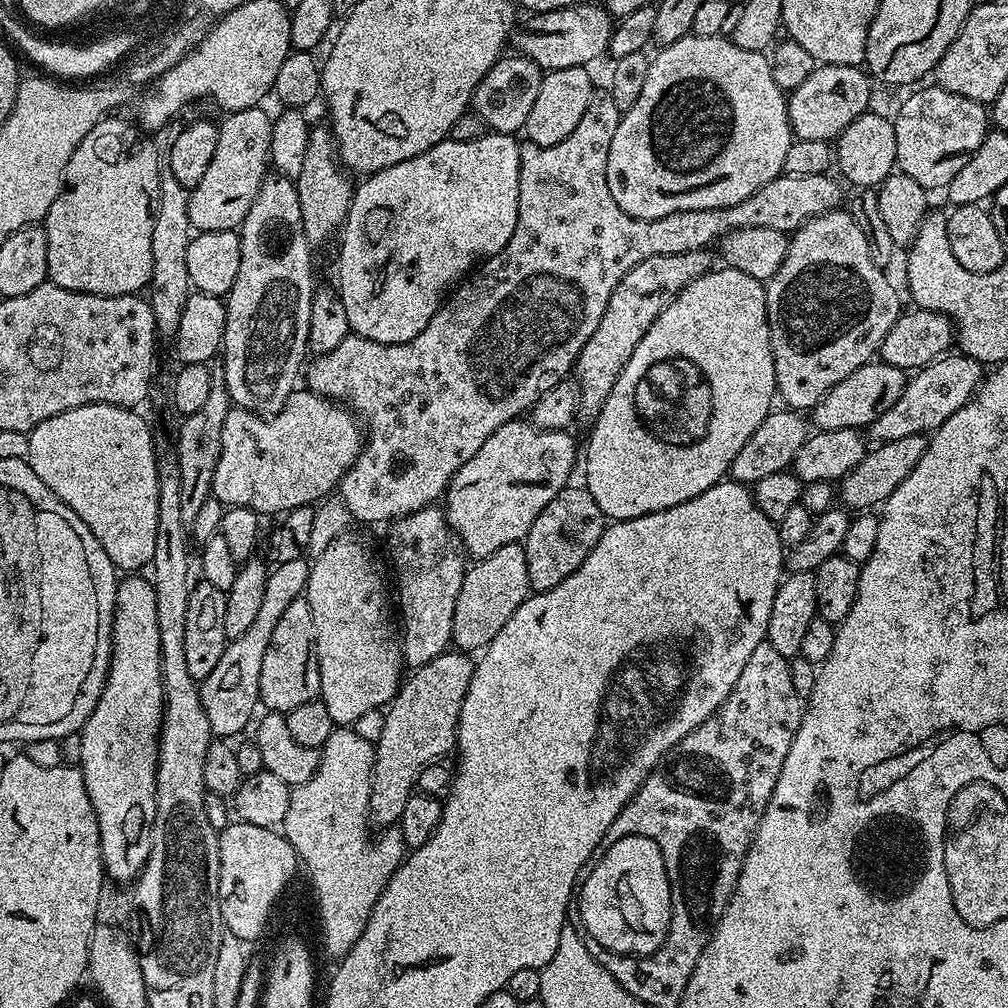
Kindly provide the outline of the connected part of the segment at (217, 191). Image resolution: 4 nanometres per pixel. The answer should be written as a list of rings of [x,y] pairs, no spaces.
[[[263,107],[247,108],[237,112],[227,113],[220,120],[218,127],[218,142],[214,156],[206,167],[205,174],[198,186],[190,191],[189,222],[196,232],[231,232],[239,229],[243,224],[246,214],[250,214],[250,206],[260,189],[260,183],[270,168],[271,130],[273,117],[263,112]]]

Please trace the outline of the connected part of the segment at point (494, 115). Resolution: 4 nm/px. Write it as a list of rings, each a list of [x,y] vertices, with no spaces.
[[[519,54],[501,55],[472,92],[471,107],[493,133],[516,134],[525,127],[542,79],[542,70],[530,58]]]

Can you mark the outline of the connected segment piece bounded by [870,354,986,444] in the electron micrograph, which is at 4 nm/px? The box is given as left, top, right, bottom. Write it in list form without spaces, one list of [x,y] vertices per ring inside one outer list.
[[[945,354],[939,360],[930,361],[925,368],[917,368],[908,376],[908,385],[902,390],[902,398],[888,410],[882,410],[870,426],[873,441],[885,444],[898,438],[910,438],[931,434],[950,418],[980,387],[986,372],[974,358],[963,354]]]

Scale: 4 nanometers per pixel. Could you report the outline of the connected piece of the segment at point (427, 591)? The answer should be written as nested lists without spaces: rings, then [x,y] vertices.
[[[429,506],[411,512],[395,521],[391,528],[388,556],[392,559],[392,572],[396,575],[394,596],[400,599],[400,612],[404,615],[402,655],[405,665],[415,670],[442,654],[452,644],[454,602],[458,602],[458,590],[462,590],[465,557],[444,556],[450,529],[439,507]]]

